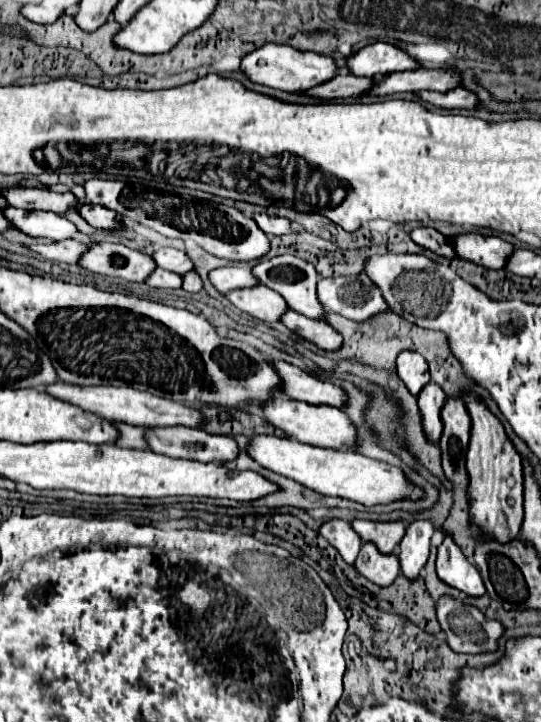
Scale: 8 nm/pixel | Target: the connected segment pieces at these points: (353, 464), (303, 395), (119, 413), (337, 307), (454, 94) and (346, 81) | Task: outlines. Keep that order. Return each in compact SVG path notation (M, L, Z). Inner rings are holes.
M253 435L247 445L247 455L251 459L255 459L261 467L265 467L273 473L279 473L287 479L293 479L299 485L309 487L321 495L351 499L351 501L363 503L367 507L377 505L377 503L391 503L391 501L403 499L403 497L419 499L423 495L423 491L419 487L411 485L405 479L405 475L399 467L369 459L355 451L345 451L345 449L333 451L333 449L303 445L303 443L297 443L295 439L277 437L277 435Z
M269 361L269 363L273 363L273 367L277 367L281 375L281 393L289 395L291 399L333 407L341 407L345 403L345 393L341 387L327 381L319 381L287 361Z
M63 381L51 383L45 387L45 393L53 395L55 399L73 403L75 407L81 407L83 411L89 411L93 415L101 415L103 419L115 419L139 427L165 427L165 425L187 425L187 427L199 427L201 425L201 415L197 409L189 409L181 403L149 395L145 391L137 391L131 387L111 387L111 385L91 385L91 387L81 387L81 385L69 385Z
M365 273L357 277L319 279L317 295L327 311L339 313L357 323L389 311L381 289Z
M455 87L447 93L435 93L435 91L421 91L417 93L423 101L433 103L435 107L443 107L443 109L477 109L479 107L479 99L473 91L465 89L465 87Z
M339 73L331 81L321 83L313 89L307 91L307 95L319 97L319 99L339 99L339 97L359 97L369 87L373 87L375 79L373 77L355 77L351 73Z

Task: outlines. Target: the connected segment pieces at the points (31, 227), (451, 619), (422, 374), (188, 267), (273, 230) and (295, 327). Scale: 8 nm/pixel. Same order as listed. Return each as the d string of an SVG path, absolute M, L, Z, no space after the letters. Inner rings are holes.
M7 207L5 217L23 233L31 237L45 237L51 241L63 241L63 239L73 239L79 229L67 221L63 215L49 213L49 211L21 211Z
M441 595L435 603L437 619L441 629L447 633L447 643L457 653L481 653L481 651L495 651L495 643L503 633L503 625L495 619L485 617L475 605L467 605L451 595Z
M403 351L397 357L397 375L401 377L411 395L417 395L421 387L425 387L425 383L431 381L425 359L415 351Z
M169 247L157 249L153 253L153 259L159 267L175 271L179 275L185 275L185 273L193 271L193 261L187 257L185 251L179 251L179 249L169 249Z
M267 213L261 215L253 215L253 219L257 221L257 225L267 233L267 235L289 235L289 233L297 233L295 231L295 223L285 219L285 217L271 217Z
M287 311L281 321L287 329L297 333L305 341L311 341L315 347L319 347L323 351L341 349L341 343L343 343L341 335L337 331L333 331L333 327L329 327L329 323L325 323L325 321L309 319L297 311Z

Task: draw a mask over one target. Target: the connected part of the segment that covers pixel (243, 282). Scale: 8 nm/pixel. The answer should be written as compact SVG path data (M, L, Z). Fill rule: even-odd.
M221 267L211 271L209 279L221 293L261 285L261 281L251 273L251 267Z

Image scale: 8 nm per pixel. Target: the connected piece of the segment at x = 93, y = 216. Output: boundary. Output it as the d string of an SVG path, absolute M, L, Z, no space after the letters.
M85 203L83 207L79 207L79 213L83 215L83 219L97 229L105 229L105 231L117 231L123 229L125 225L119 221L119 215L115 211L109 211L107 207L97 207L93 203Z

